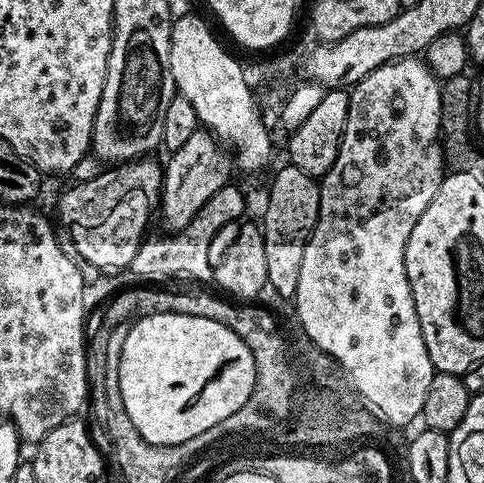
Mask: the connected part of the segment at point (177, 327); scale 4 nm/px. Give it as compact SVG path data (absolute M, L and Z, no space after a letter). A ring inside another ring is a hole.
M159 313L135 321L129 327L126 339L122 343L122 359L118 363L117 371L118 387L122 391L122 403L126 415L130 415L130 423L134 423L134 427L138 431L138 435L142 435L142 439L155 445L182 444L186 439L194 439L194 435L202 435L202 431L210 431L210 427L222 423L222 419L230 419L230 415L234 415L250 399L255 385L254 355L250 355L250 347L246 347L246 343L242 343L242 339L238 339L238 335L234 335L234 331L230 331L230 327L226 327L214 319L178 315L177 313Z

